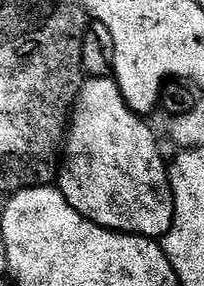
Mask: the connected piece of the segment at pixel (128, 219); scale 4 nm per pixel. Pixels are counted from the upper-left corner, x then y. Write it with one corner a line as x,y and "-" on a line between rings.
88,78
71,113
57,186
69,205
89,221
159,241
174,225
175,201
168,160
163,160
147,122
123,100
114,78

